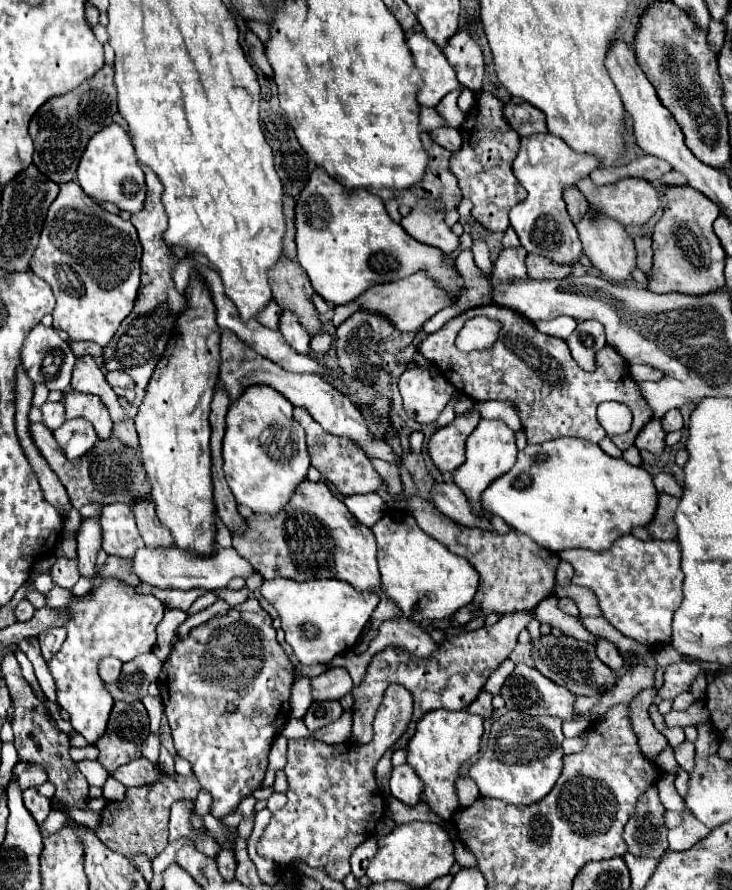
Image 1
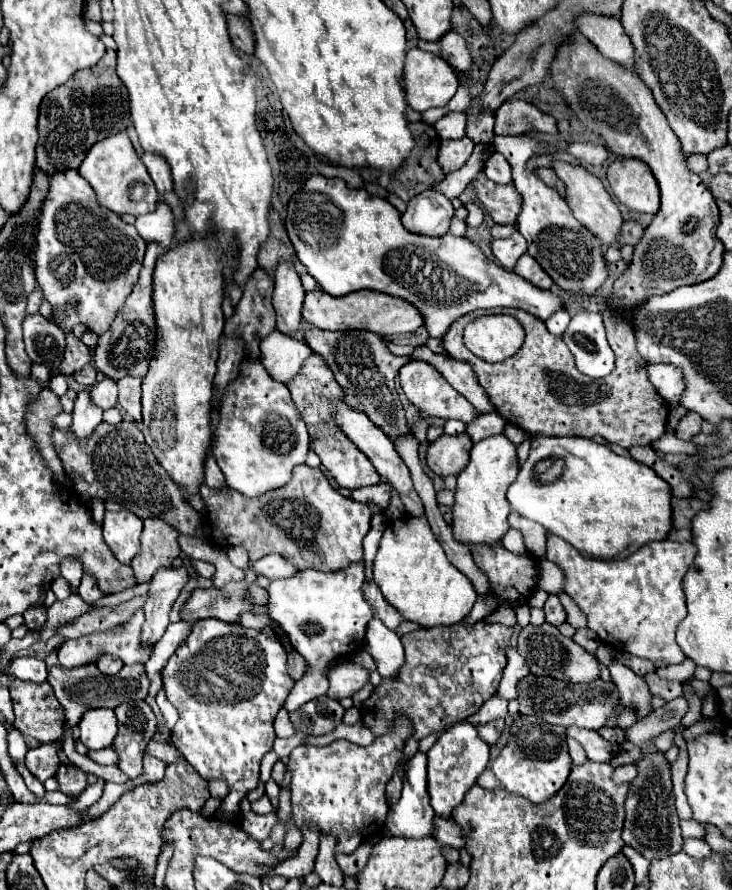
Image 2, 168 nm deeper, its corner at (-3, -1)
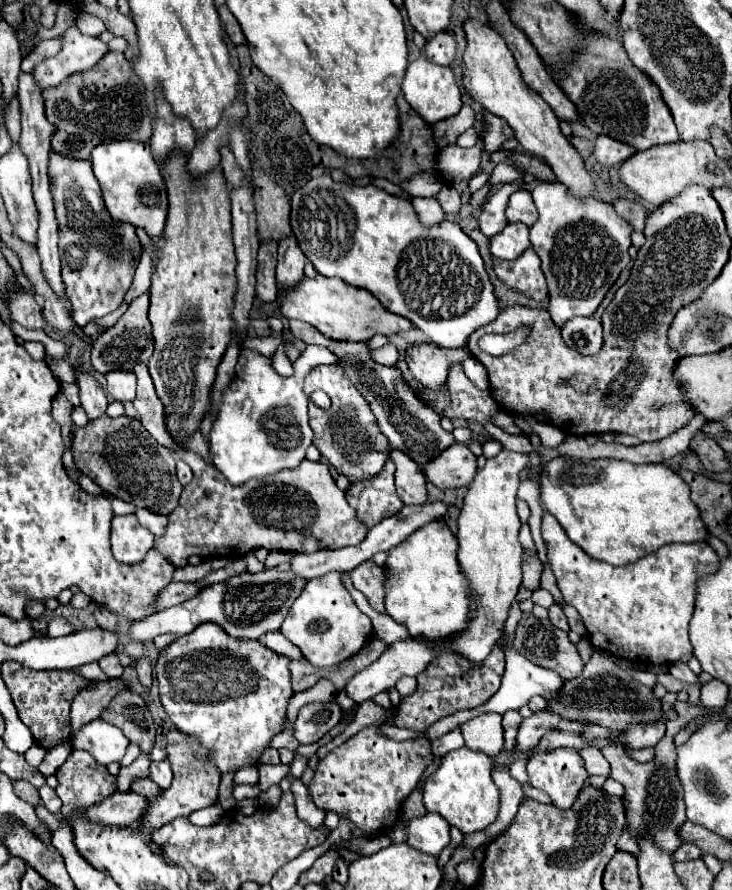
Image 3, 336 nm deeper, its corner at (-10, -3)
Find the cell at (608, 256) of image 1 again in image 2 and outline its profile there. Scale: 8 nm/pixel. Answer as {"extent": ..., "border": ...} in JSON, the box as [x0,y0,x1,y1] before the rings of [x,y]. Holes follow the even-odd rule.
{"extent":[554,162,624,250],"border":[[[558,162],[554,166],[554,170],[566,182],[566,202],[572,208],[574,218],[580,224],[584,224],[600,240],[602,250],[608,250],[616,242],[616,236],[618,236],[618,232],[620,232],[620,228],[624,224],[624,218],[622,218],[618,206],[612,202],[612,198],[606,192],[606,188],[602,186],[602,182],[594,174],[590,174],[586,168],[582,168],[582,166],[576,168],[576,166]]]}

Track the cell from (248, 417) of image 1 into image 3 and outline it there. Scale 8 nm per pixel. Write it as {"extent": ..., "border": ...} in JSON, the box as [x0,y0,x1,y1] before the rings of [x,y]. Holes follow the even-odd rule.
{"extent":[209,348,313,484],"border":[[[243,348],[239,362],[235,366],[235,376],[229,386],[223,390],[217,418],[209,432],[209,458],[211,464],[231,482],[243,484],[249,478],[263,478],[285,468],[297,468],[305,458],[307,446],[313,442],[313,430],[307,422],[307,396],[303,394],[303,378],[309,372],[309,364],[301,364],[303,356],[295,362],[295,374],[283,378],[271,366],[271,360],[257,350]]]}

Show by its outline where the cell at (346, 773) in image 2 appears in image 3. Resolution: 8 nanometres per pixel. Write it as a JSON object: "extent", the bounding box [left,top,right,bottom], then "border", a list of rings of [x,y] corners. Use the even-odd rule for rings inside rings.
{"extent":[309,726,431,834],"border":[[[369,726],[319,760],[309,792],[319,808],[349,818],[365,834],[389,830],[399,820],[403,800],[415,790],[431,760],[431,740],[417,738],[395,742],[385,738],[379,732],[379,726]]]}

